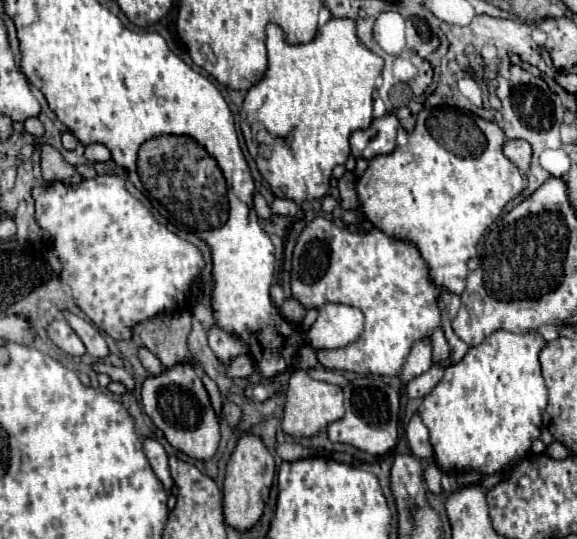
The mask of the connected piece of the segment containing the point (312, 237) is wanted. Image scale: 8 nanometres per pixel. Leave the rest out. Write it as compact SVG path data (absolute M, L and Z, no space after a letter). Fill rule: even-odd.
M359 213L359 216L360 220L358 227L362 227L361 229L366 233L365 236L361 236L361 234L353 234L353 232L349 232L349 230L341 230L341 228L337 228L333 222L329 222L327 218L317 216L315 220L311 220L311 222L303 228L303 232L301 232L299 238L297 238L295 250L293 250L293 262L291 262L291 296L293 296L297 302L301 302L301 306L303 306L305 310L321 308L321 306L327 304L327 302L337 302L337 304L347 304L347 306L359 308L359 310L363 312L363 316L365 316L365 328L363 328L361 336L359 336L353 344L347 344L345 348L335 348L335 350L315 350L317 360L319 360L325 368L329 368L329 370L345 370L345 372L355 372L355 374L375 374L375 376L381 376L381 374L385 374L385 376L393 376L393 374L397 374L397 372L401 370L401 366L403 366L403 362L405 362L405 358L407 358L407 354L409 354L413 342L415 342L417 338L421 338L421 336L429 336L429 338L431 338L431 342L433 342L433 362L435 362L435 364L441 362L441 360L445 360L445 358L449 358L449 344L447 344L447 340L445 340L445 336L443 336L443 330L441 330L441 316L439 316L439 308L437 308L437 296L441 294L441 288L435 288L435 286L431 286L431 284L427 282L427 274L429 274L429 270L427 270L425 262L421 260L417 248L413 248L413 244L397 242L397 240L389 238L389 236L383 234L381 230L373 228L371 223L368 220L365 220L361 213Z

